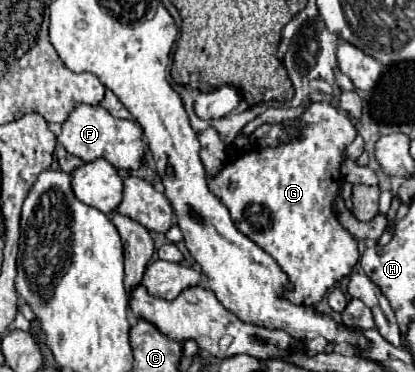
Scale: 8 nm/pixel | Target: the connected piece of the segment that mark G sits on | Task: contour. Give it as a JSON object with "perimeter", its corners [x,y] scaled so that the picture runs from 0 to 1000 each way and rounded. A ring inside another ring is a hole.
{"perimeter":[[[754,274],[725,317],[692,333],[730,339],[730,366],[667,398],[590,409],[571,430],[547,435],[542,452],[518,478],[508,478],[499,500],[547,554],[571,613],[643,683],[653,683],[658,699],[711,763],[711,780],[692,785],[687,796],[711,817],[764,817],[802,763],[846,737],[865,699],[860,645],[817,602],[802,575],[802,538],[817,522],[817,457],[831,425],[831,398],[855,376],[860,349],[855,328],[793,274]],[[552,489],[566,495],[561,511],[552,511]]]}

